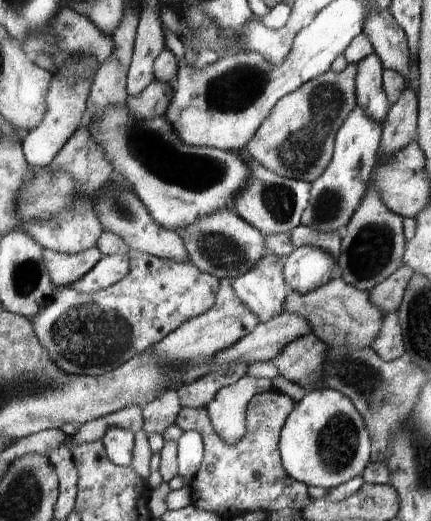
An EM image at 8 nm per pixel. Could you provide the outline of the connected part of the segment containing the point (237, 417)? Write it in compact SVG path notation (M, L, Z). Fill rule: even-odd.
M265 374L262 378L246 375L234 384L222 387L205 408L214 432L224 442L238 444L246 434L246 410L250 399L254 394L274 388L272 378Z

